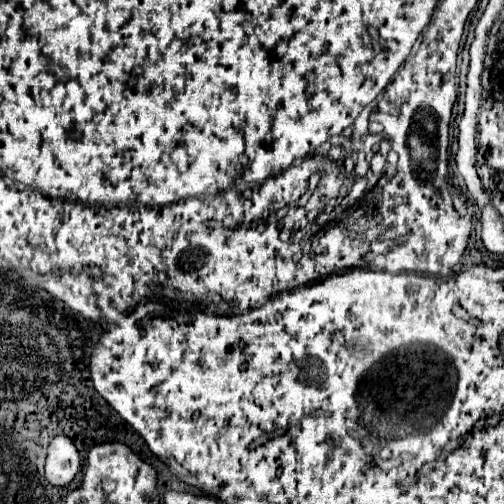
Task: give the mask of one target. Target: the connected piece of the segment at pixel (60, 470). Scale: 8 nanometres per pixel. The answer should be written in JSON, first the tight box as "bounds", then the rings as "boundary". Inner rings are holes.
{"bounds":[46,434,82,486],"boundary":[[[66,434],[54,436],[46,456],[46,480],[54,486],[68,486],[80,470],[82,458],[72,438]]]}

